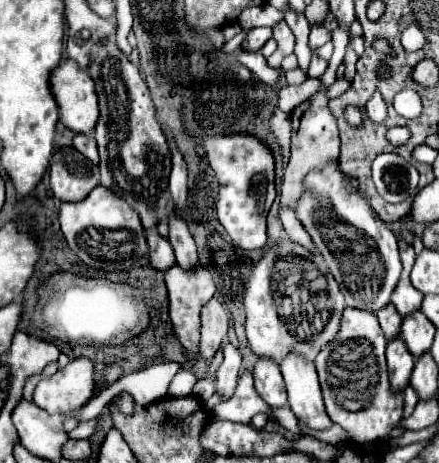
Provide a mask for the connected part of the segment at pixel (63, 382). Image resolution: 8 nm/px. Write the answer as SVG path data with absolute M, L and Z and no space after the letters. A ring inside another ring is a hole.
M86 358L70 360L56 374L40 380L34 390L34 404L48 414L70 414L80 410L94 396L94 366Z

